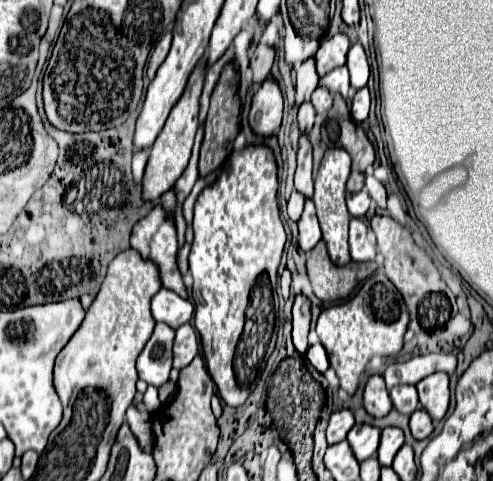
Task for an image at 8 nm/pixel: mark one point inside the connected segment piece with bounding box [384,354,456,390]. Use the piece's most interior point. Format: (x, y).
(412, 371)

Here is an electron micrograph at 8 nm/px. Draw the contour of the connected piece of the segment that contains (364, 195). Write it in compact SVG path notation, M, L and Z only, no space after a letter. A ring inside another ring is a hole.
M360 190L358 194L348 194L346 196L346 202L348 202L348 212L350 212L350 216L354 216L354 218L364 218L366 216L366 212L368 212L368 208L370 208L370 196L368 196L368 192L366 190Z

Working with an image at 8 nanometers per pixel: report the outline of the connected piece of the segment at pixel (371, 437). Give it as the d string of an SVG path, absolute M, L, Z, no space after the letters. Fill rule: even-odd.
M354 426L348 432L348 444L358 462L364 462L370 456L374 456L378 442L380 442L380 430L374 426Z

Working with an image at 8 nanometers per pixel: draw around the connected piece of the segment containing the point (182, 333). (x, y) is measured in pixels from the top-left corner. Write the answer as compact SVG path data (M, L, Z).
M184 324L176 330L172 354L174 354L172 366L176 370L182 370L184 366L188 366L194 360L194 356L198 354L198 334L192 324Z

